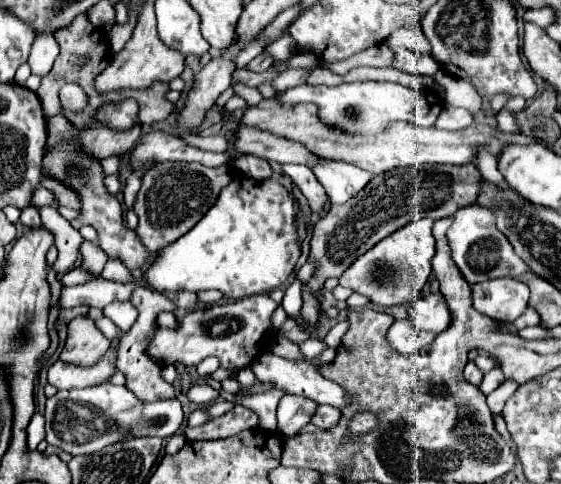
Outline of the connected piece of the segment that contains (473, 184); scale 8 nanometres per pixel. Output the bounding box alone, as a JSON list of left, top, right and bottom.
[301,164,481,330]

